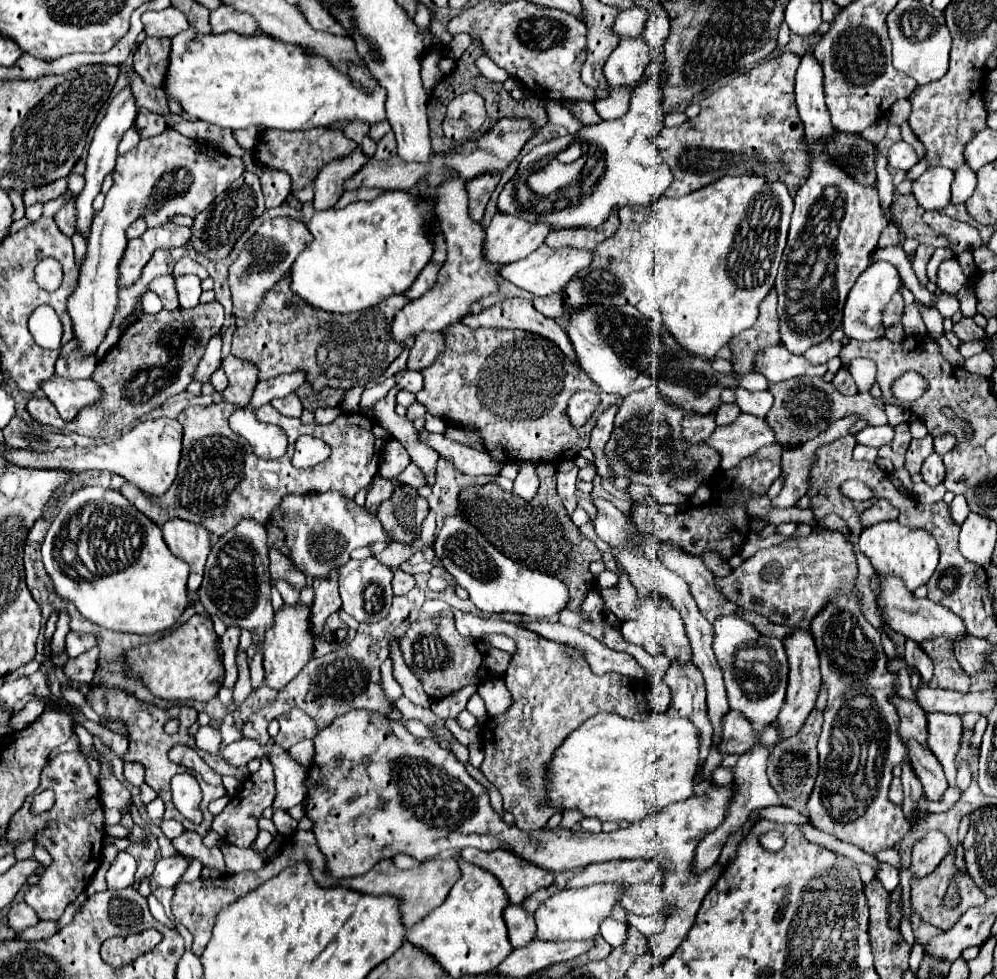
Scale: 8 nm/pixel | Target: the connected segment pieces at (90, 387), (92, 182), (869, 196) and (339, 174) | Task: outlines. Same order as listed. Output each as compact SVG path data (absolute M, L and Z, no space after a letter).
M53 376L53 380L47 380L45 384L41 384L41 390L55 404L59 416L67 422L75 420L83 408L93 406L103 398L101 386L93 380L71 382L71 380Z
M125 86L109 104L107 108L107 114L105 118L101 120L101 124L97 126L95 130L95 136L91 140L91 146L89 146L89 154L87 154L87 170L85 170L85 188L83 192L77 196L77 230L81 230L83 234L89 232L89 226L91 226L91 220L95 216L95 210L91 206L93 198L101 192L101 184L103 184L103 178L115 168L115 158L117 158L117 146L123 138L123 134L135 124L135 118L137 118L137 104L135 104L135 96L131 92L131 86Z
M813 54L801 58L795 76L795 96L799 116L805 124L807 140L813 146L811 176L795 194L795 210L789 228L789 240L783 252L775 290L779 296L777 312L781 316L781 342L793 354L827 340L841 324L843 304L853 280L869 266L869 254L875 250L881 232L889 220L879 204L877 188L865 188L823 156L823 144L833 134L831 116L823 92L823 68Z
M355 148L351 154L331 160L317 176L315 180L315 210L327 210L331 208L337 198L343 194L343 182L357 172L367 158L359 148Z

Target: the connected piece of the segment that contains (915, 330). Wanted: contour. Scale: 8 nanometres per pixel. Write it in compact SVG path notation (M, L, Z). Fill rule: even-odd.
M911 304L911 306L905 306L905 312L903 312L903 320L901 324L905 326L905 332L907 334L925 334L925 324L919 316L919 310L917 310L917 304Z

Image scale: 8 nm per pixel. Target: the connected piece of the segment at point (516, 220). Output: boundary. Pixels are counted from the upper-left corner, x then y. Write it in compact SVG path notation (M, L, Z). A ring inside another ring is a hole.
M497 212L485 232L487 258L505 266L537 250L545 242L551 228L543 222L525 222L519 216Z

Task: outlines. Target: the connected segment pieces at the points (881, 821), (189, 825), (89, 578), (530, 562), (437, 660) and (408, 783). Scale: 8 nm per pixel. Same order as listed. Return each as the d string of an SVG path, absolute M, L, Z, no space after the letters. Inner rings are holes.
M855 590L847 594L837 594L831 598L823 610L811 622L811 634L817 644L821 660L821 676L827 688L829 700L825 708L823 732L817 744L819 750L819 772L813 786L813 792L807 800L809 822L837 840L855 844L867 854L875 856L879 850L893 848L909 832L911 822L905 818L903 808L893 804L887 798L889 784L893 780L891 770L895 764L901 764L905 756L905 744L899 736L899 714L897 706L891 702L897 696L897 672L889 672L889 658L883 652L879 630L873 628L861 610L861 600Z
M95 684L89 688L89 692L85 694L85 700L87 704L99 714L99 716L109 716L109 718L117 718L123 722L125 730L127 730L127 736L129 736L129 750L125 756L121 756L121 760L139 760L141 764L145 764L145 784L149 784L157 794L159 798L165 802L165 814L163 814L163 820L179 820L187 830L193 830L193 832L198 833L200 836L205 836L209 830L211 830L211 822L213 822L213 816L211 812L207 810L207 804L215 798L221 798L225 796L225 788L217 788L217 786L209 786L203 778L198 777L197 774L193 774L195 780L199 782L201 786L201 792L203 792L203 802L201 802L201 812L203 812L203 822L199 826L195 826L193 822L189 822L173 804L171 800L171 778L175 774L184 773L185 770L183 766L177 766L173 764L169 758L167 758L167 750L173 746L173 744L193 744L195 740L187 734L187 728L197 720L197 710L191 708L191 706L171 706L171 708L157 708L153 704L147 704L147 702L141 702L137 700L131 692L127 690L121 690L121 688L105 688L101 684ZM171 716L177 716L181 720L181 726L179 726L179 732L175 736L167 736L163 732L163 722Z
M83 486L77 492L73 492L73 496L61 506L61 512L53 520L43 540L41 552L45 570L51 576L57 594L69 598L85 618L103 628L133 634L157 634L173 628L183 610L191 606L187 594L189 566L173 552L169 552L167 544L163 542L161 528L153 524L149 518L145 518L141 512L137 512L137 508L133 508L133 504L129 504L117 490ZM135 534L141 534L141 546L137 550L131 546L131 538ZM81 542L87 542L91 550L91 570L83 564L79 556Z
M539 470L539 492L533 500L523 500L513 492L501 490L495 482L483 486L467 486L461 490L457 512L465 514L469 524L481 530L481 534L505 556L515 560L517 564L527 566L529 570L545 572L559 578L569 588L567 610L581 610L581 604L589 590L595 588L593 574L589 572L589 564L601 560L599 548L579 534L579 528L571 522L565 512L557 492L555 492L555 472Z
M435 616L423 622L411 624L411 628L403 634L399 640L401 652L405 658L405 664L413 670L413 674L423 684L425 694L431 700L441 700L445 696L451 696L459 688L475 682L475 665L480 665L482 656L488 653L489 646L482 640L465 638L455 630L455 622L449 616ZM477 646L483 649L481 657L475 656Z
M353 710L343 716L337 716L327 728L323 728L313 738L313 742L315 758L307 778L307 816L315 822L313 834L317 836L321 852L327 856L329 872L333 878L365 874L369 872L369 868L373 868L373 864L385 858L393 858L395 854L409 854L419 862L425 858L433 858L439 854L439 840L447 840L449 848L453 850L461 850L467 846L475 846L479 850L503 848L551 872L583 870L589 864L609 860L653 859L661 864L665 873L665 884L662 888L663 904L659 909L669 908L669 918L663 930L649 938L649 950L657 962L665 962L675 952L675 948L679 948L679 944L695 924L695 916L699 912L703 898L715 886L719 872L724 869L724 866L716 863L699 876L689 874L693 848L697 846L697 840L701 840L705 832L713 830L715 824L721 824L723 820L725 808L731 800L731 790L725 786L715 788L707 796L691 796L681 804L671 804L669 808L663 808L663 812L657 812L655 816L649 814L643 820L633 822L627 828L619 828L615 832L591 834L583 830L567 830L561 826L553 830L541 828L525 832L517 826L509 826L491 808L487 790L467 774L465 766L457 760L455 754L451 754L451 750L441 748L431 738L415 738L407 732L407 728L401 722L391 722L379 712Z

